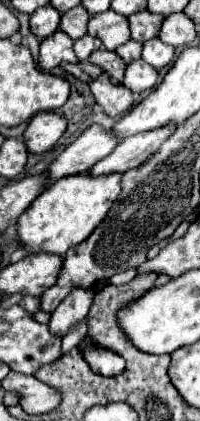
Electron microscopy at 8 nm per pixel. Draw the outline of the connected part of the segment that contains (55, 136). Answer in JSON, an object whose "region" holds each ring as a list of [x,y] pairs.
{"region":[[[39,112],[29,122],[29,126],[23,134],[23,142],[29,152],[43,154],[57,144],[57,140],[63,136],[65,128],[67,128],[65,116],[59,116],[55,112]]]}

